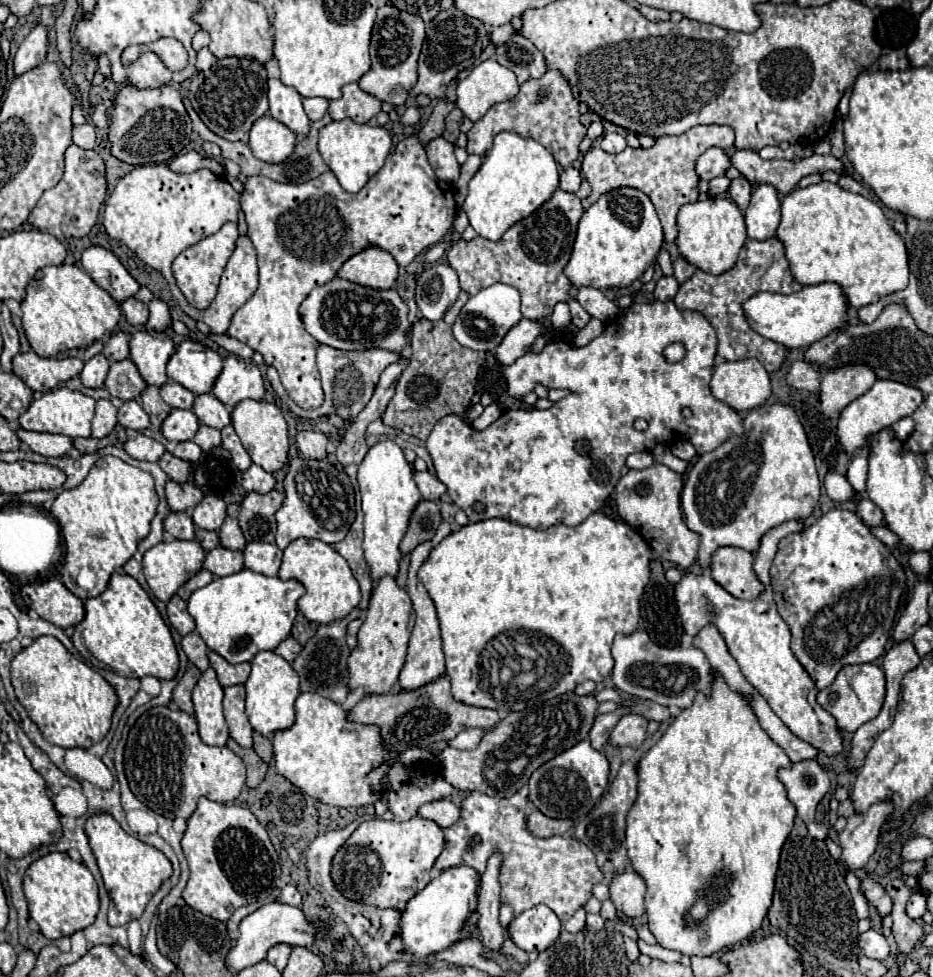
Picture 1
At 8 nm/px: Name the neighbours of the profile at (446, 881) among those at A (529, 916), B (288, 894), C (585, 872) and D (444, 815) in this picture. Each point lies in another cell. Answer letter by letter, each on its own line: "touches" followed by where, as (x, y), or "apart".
A: apart
B: apart
C: touches (464, 866)
D: apart

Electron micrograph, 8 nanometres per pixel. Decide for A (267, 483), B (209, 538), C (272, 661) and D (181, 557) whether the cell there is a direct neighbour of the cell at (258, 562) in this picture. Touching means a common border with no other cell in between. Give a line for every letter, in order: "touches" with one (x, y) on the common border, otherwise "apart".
A: apart
B: apart
C: apart
D: apart

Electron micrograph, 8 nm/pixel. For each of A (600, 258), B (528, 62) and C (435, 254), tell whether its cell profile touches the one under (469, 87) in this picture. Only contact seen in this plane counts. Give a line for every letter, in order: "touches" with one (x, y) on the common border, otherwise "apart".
A: apart
B: touches (508, 68)
C: apart

